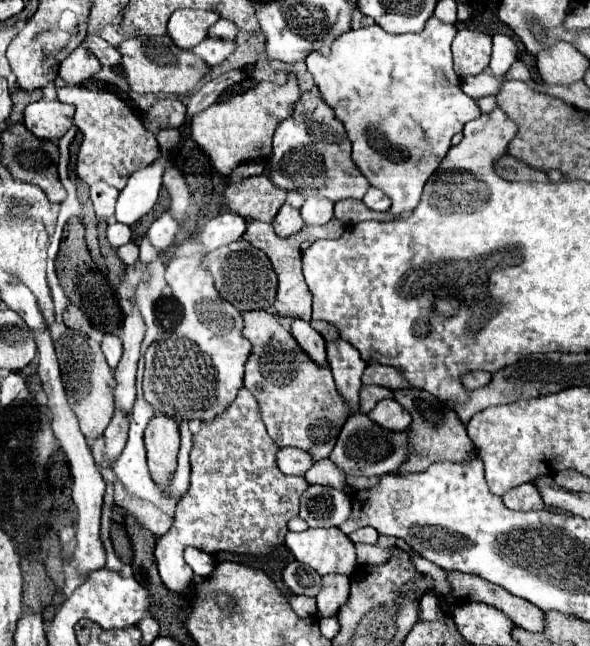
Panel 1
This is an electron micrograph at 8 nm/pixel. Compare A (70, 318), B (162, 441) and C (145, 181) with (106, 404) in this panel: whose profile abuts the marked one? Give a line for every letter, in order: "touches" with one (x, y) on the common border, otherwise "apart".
A: touches (77, 329)
B: apart
C: apart

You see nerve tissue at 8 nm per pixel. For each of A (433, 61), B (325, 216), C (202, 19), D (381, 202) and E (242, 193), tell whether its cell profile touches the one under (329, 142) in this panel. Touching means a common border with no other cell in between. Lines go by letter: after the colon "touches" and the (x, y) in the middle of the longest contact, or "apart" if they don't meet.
A: touches (347, 137)
B: touches (321, 196)
C: apart
D: touches (365, 192)
E: touches (275, 184)

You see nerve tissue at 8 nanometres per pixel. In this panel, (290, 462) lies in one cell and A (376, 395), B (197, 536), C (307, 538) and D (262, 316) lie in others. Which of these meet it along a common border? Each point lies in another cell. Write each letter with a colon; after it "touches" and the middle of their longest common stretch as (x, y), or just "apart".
A: apart
B: touches (281, 470)
C: apart
D: touches (299, 449)

